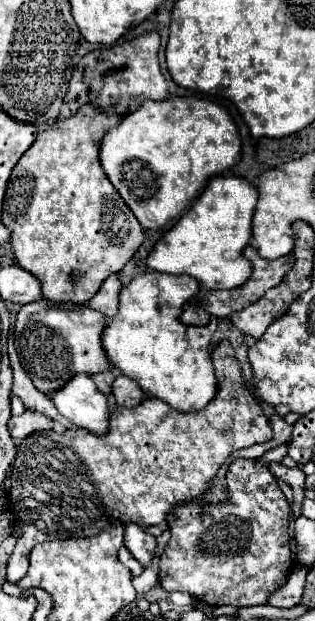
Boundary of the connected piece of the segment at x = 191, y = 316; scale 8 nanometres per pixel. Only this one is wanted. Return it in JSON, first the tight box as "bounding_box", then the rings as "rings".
{"bounding_box":[180,245,294,325],"rings":[[[248,245],[248,247],[242,251],[242,255],[252,263],[252,275],[250,275],[250,279],[248,279],[244,285],[236,287],[236,289],[226,289],[226,291],[200,289],[198,295],[194,295],[194,297],[182,307],[182,315],[180,315],[180,321],[182,321],[182,323],[186,323],[186,325],[206,325],[212,313],[214,313],[214,317],[230,317],[234,311],[240,311],[240,309],[252,305],[252,303],[256,303],[268,289],[276,287],[276,285],[282,281],[282,277],[290,271],[292,261],[294,261],[292,255],[286,255],[286,257],[274,259],[274,261],[262,259],[262,257],[258,255],[258,251],[254,251],[252,245]]]}

